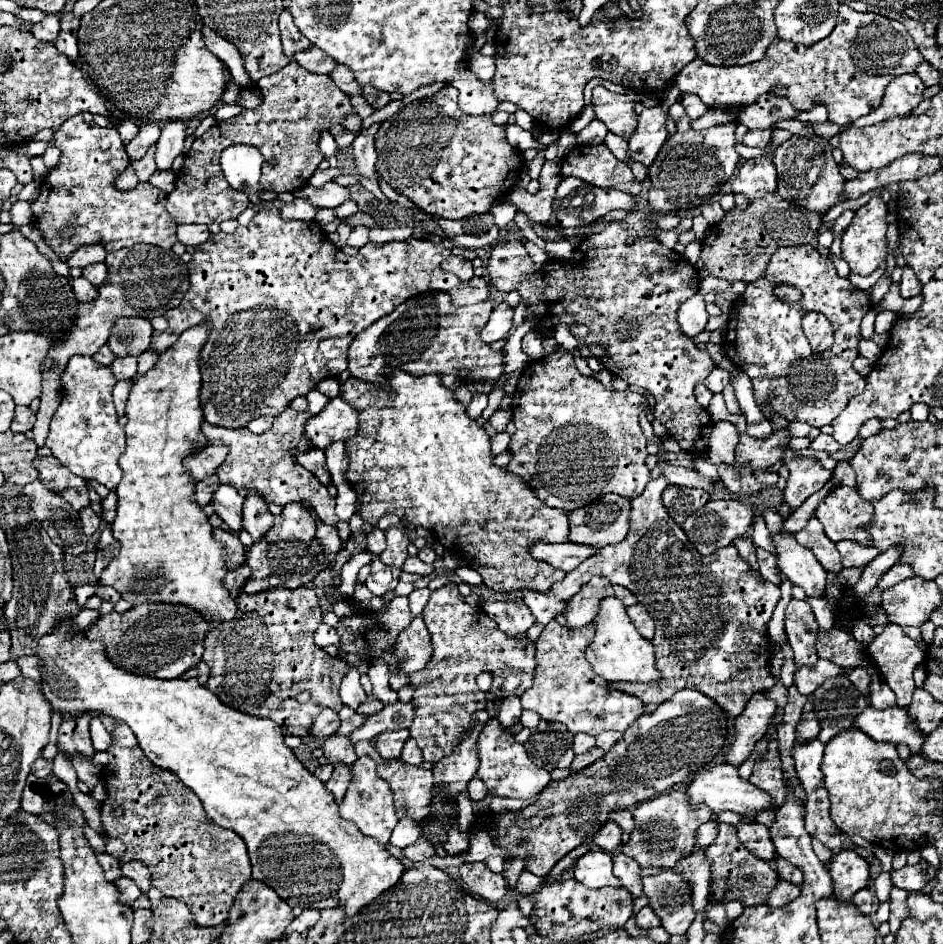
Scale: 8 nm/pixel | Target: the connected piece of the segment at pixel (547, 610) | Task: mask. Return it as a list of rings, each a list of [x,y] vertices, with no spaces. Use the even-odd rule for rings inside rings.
[[[531,593],[527,595],[527,599],[523,599],[527,603],[527,607],[531,609],[531,613],[535,615],[535,623],[537,625],[547,625],[557,613],[565,611],[567,601],[559,601],[553,595],[547,593]]]

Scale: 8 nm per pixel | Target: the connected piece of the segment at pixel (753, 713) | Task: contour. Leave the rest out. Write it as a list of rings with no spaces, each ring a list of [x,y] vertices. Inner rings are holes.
[[[765,691],[753,693],[745,711],[735,719],[737,733],[731,743],[729,753],[725,755],[727,763],[739,767],[749,757],[753,745],[767,733],[767,727],[771,723],[775,709],[777,709],[775,701],[769,699]]]

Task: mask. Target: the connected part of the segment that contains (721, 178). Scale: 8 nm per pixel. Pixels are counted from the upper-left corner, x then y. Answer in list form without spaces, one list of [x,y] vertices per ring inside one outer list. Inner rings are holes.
[[[735,123],[711,127],[705,131],[673,133],[667,137],[657,159],[649,167],[649,207],[655,213],[675,213],[699,207],[717,195],[739,163],[735,153]],[[703,141],[725,141],[721,147],[707,147]]]

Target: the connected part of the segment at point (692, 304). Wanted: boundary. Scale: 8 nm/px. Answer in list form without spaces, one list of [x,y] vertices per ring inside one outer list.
[[[695,293],[693,297],[689,297],[677,311],[677,321],[683,333],[689,337],[699,335],[705,329],[707,319],[709,319],[709,313],[705,309],[705,299],[701,293]]]

